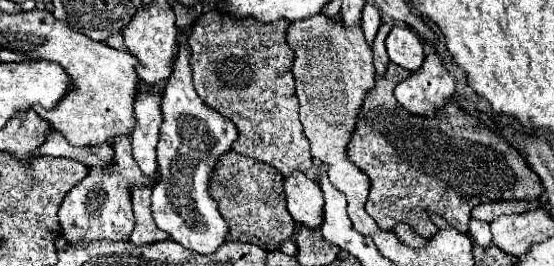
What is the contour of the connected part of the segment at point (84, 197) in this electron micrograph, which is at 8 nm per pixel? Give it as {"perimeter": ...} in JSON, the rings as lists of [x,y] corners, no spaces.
{"perimeter":[[[123,136],[123,140],[117,140],[113,150],[115,164],[111,168],[89,168],[89,174],[77,186],[73,186],[61,202],[59,208],[61,234],[71,244],[97,240],[129,240],[135,224],[129,198],[129,184],[149,186],[155,184],[155,180],[159,180],[159,172],[155,174],[155,178],[149,178],[139,170],[139,166],[131,156],[131,142],[127,136]]]}

